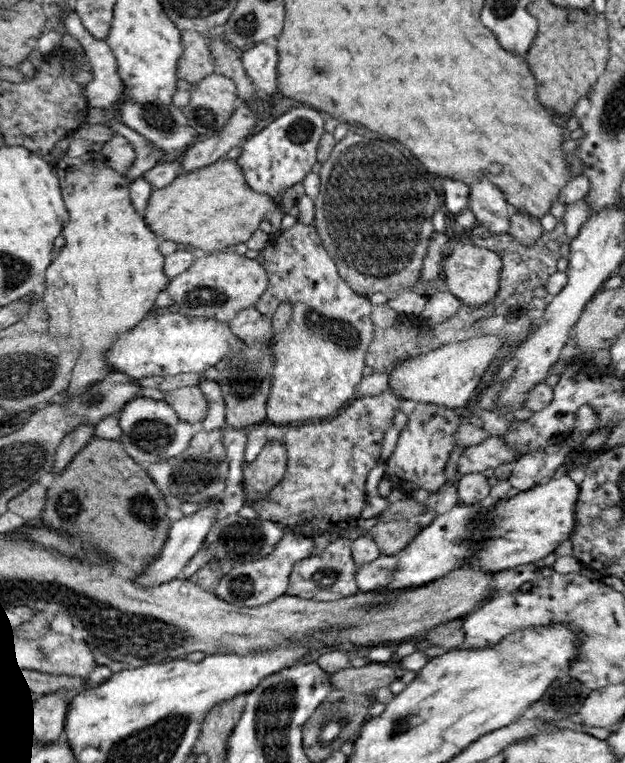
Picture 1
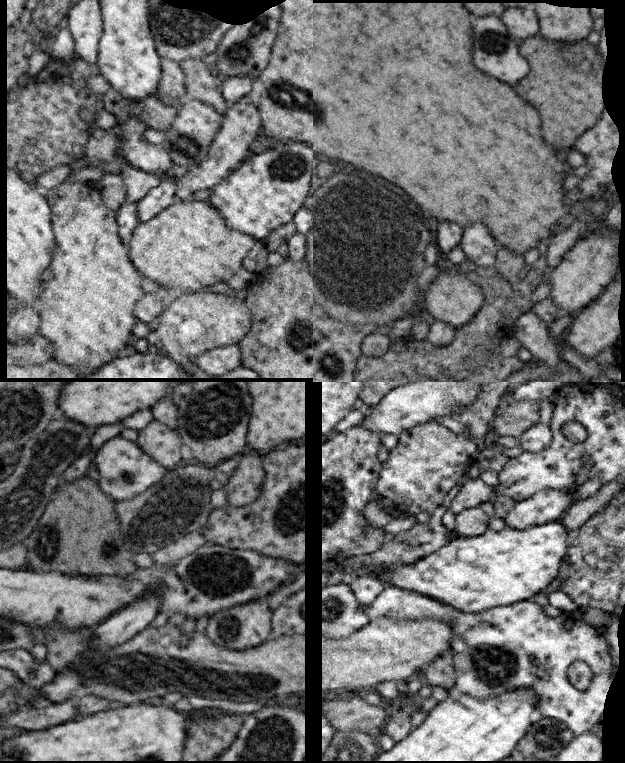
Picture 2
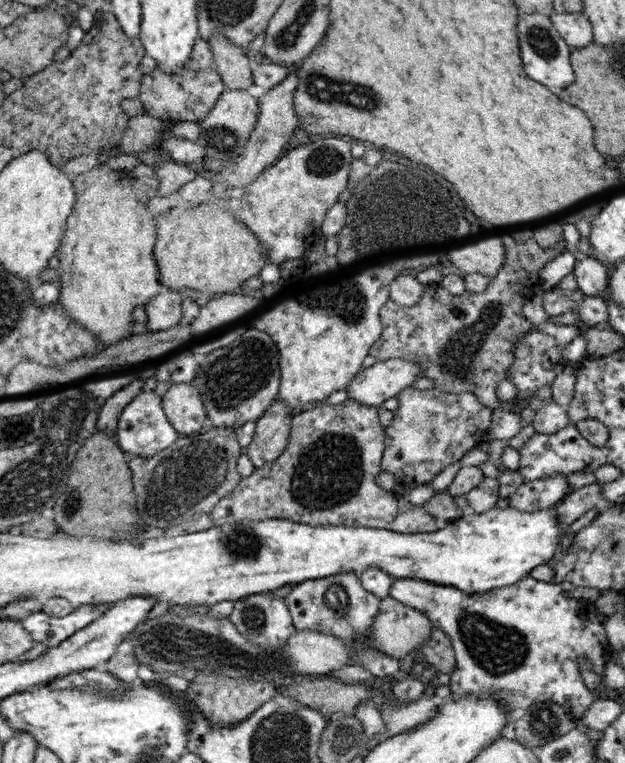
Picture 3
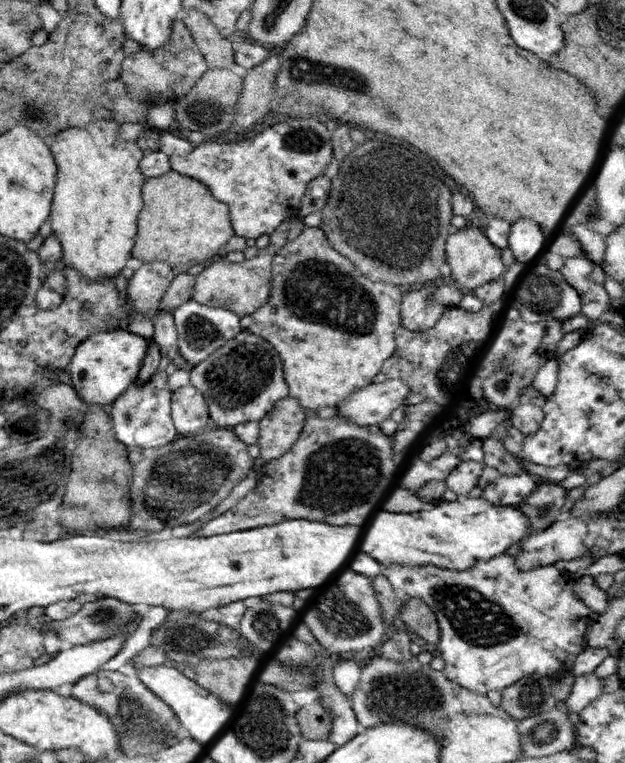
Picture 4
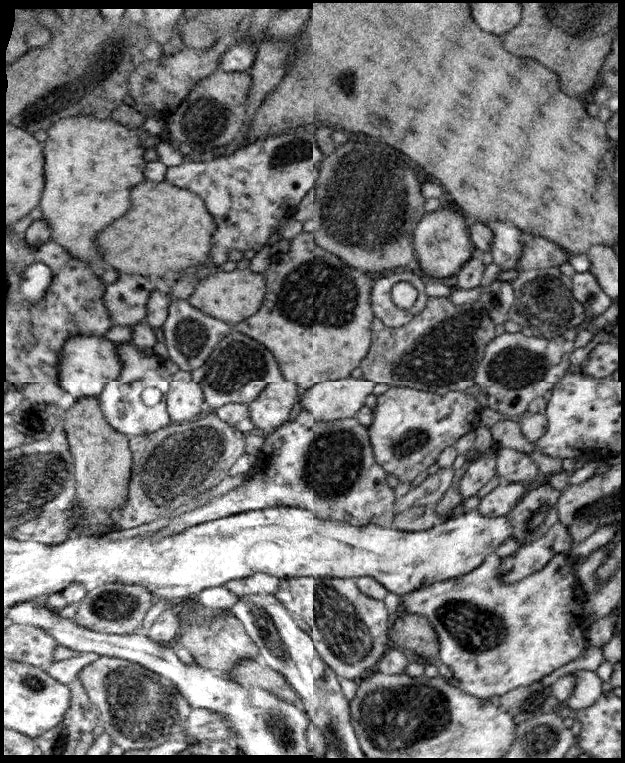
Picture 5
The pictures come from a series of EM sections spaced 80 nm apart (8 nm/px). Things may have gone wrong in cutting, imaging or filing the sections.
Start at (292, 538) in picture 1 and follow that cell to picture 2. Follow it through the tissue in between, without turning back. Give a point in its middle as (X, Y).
(246, 626)

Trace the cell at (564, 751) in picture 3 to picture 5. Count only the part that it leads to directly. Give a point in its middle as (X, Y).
(541, 741)

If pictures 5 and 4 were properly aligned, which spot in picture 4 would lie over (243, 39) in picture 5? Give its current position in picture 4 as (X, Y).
(244, 29)

